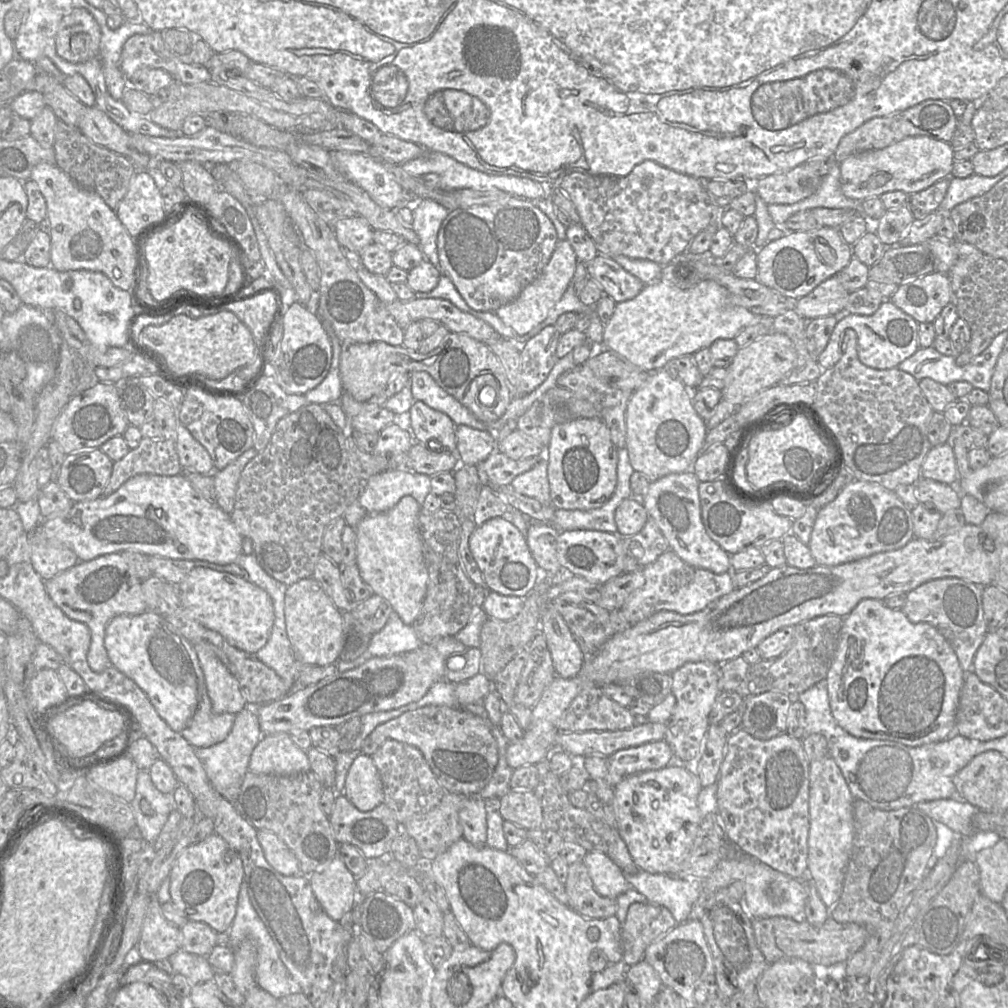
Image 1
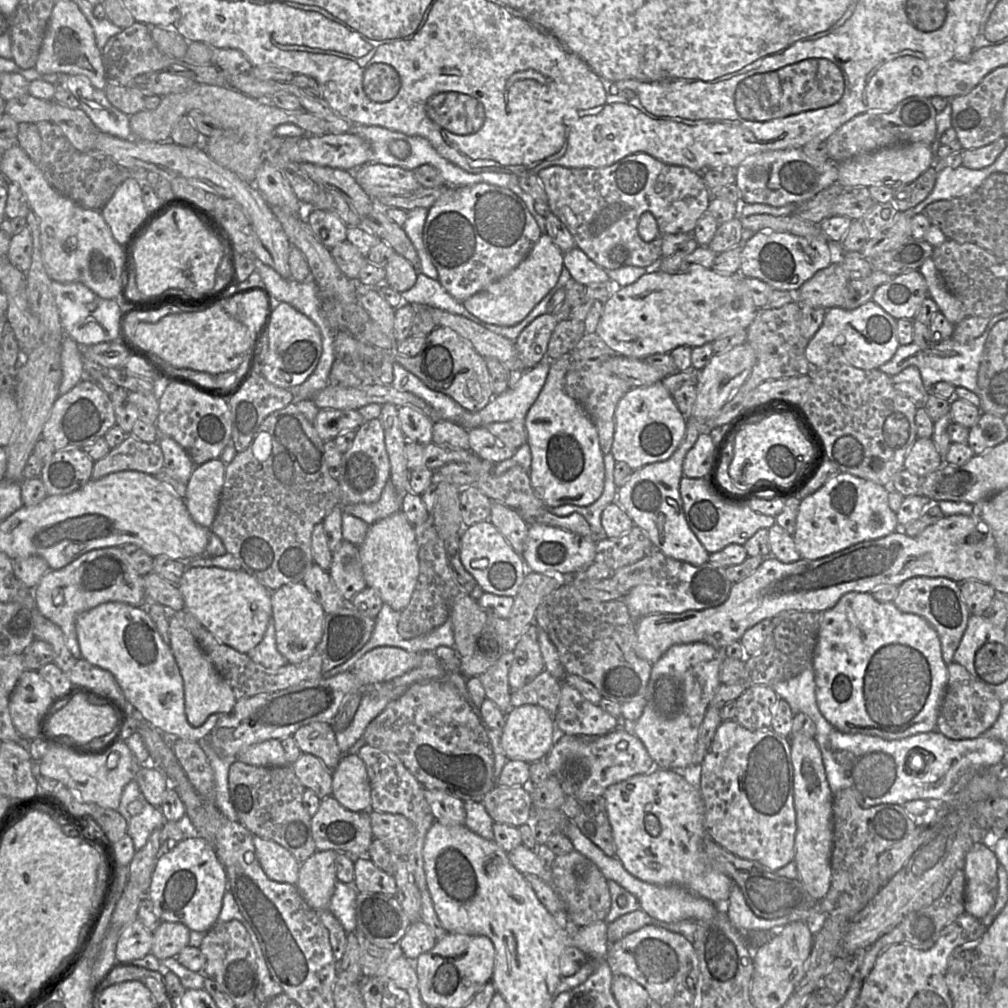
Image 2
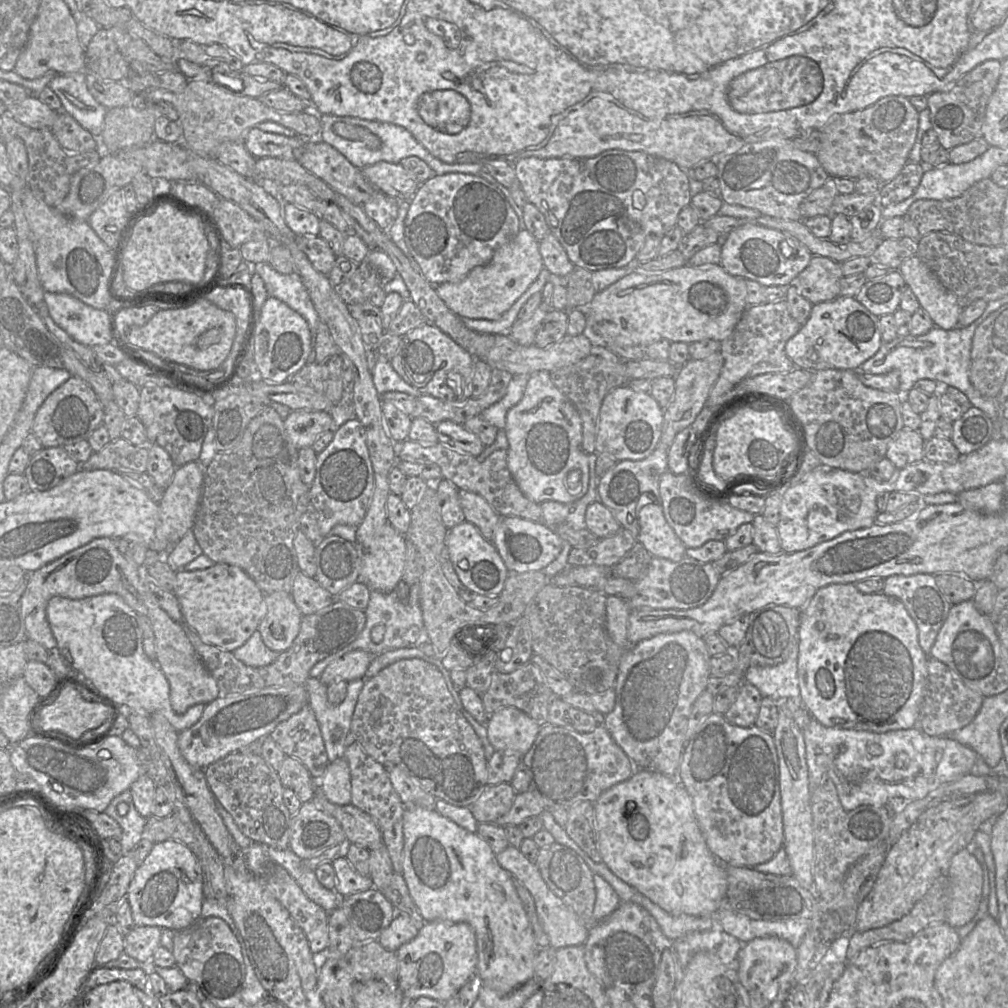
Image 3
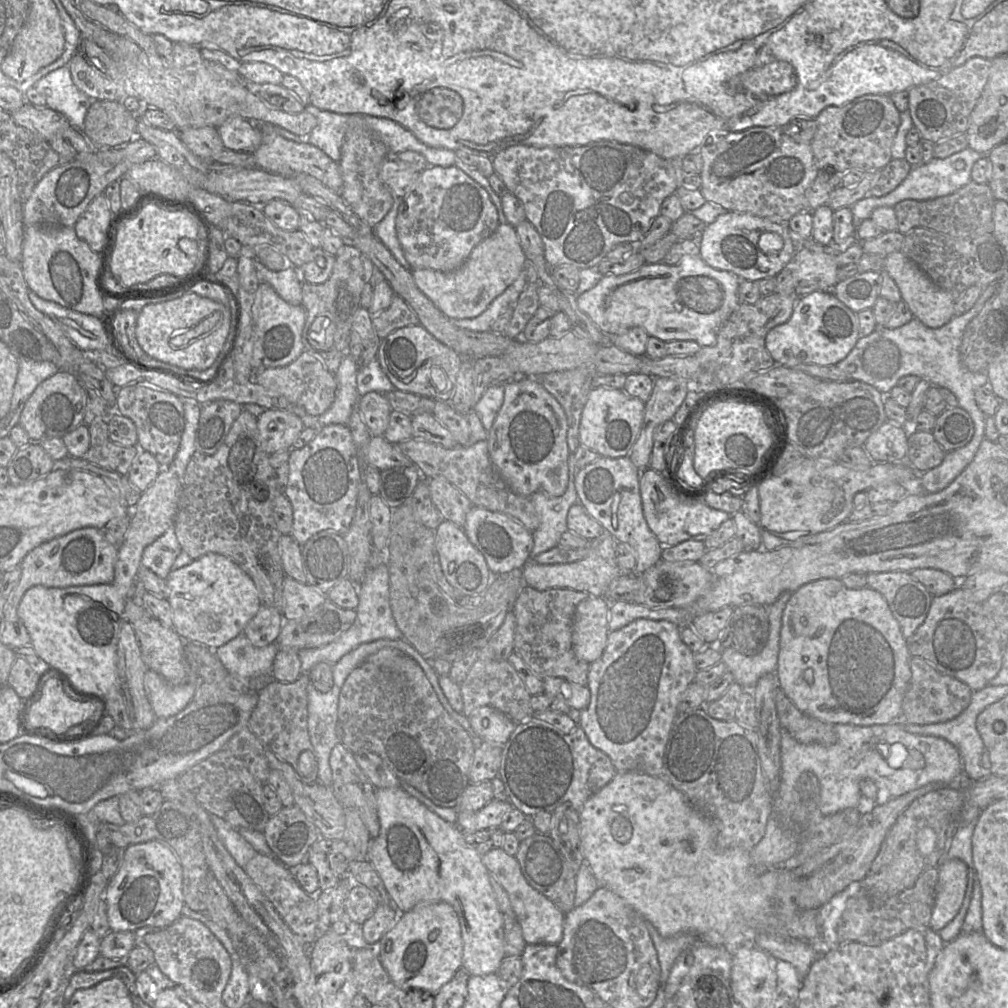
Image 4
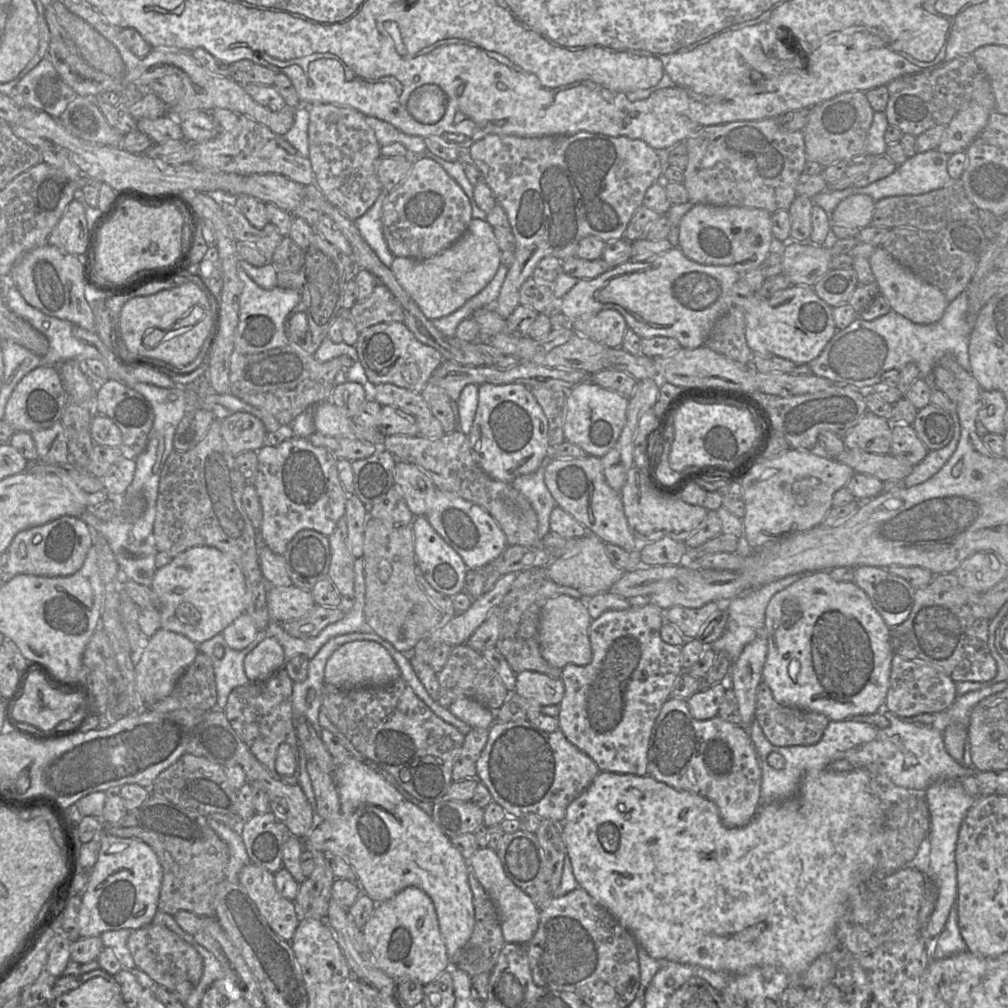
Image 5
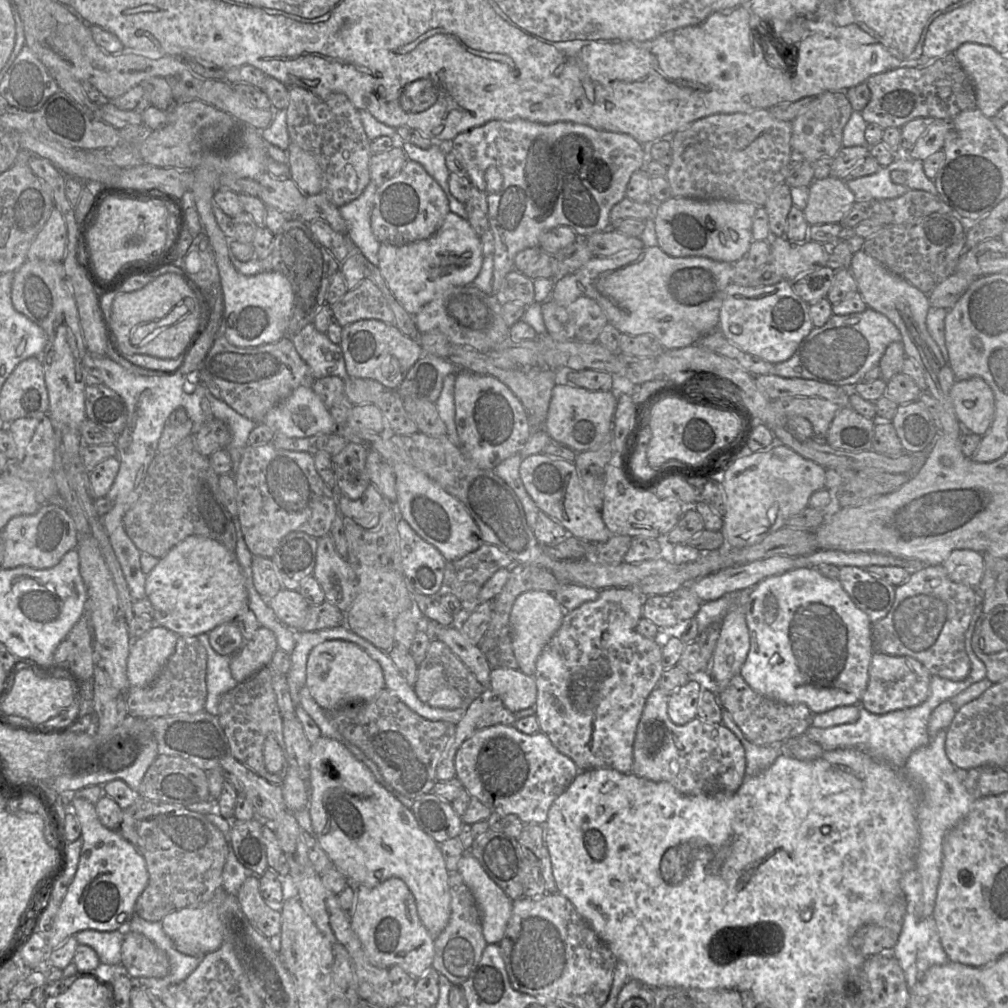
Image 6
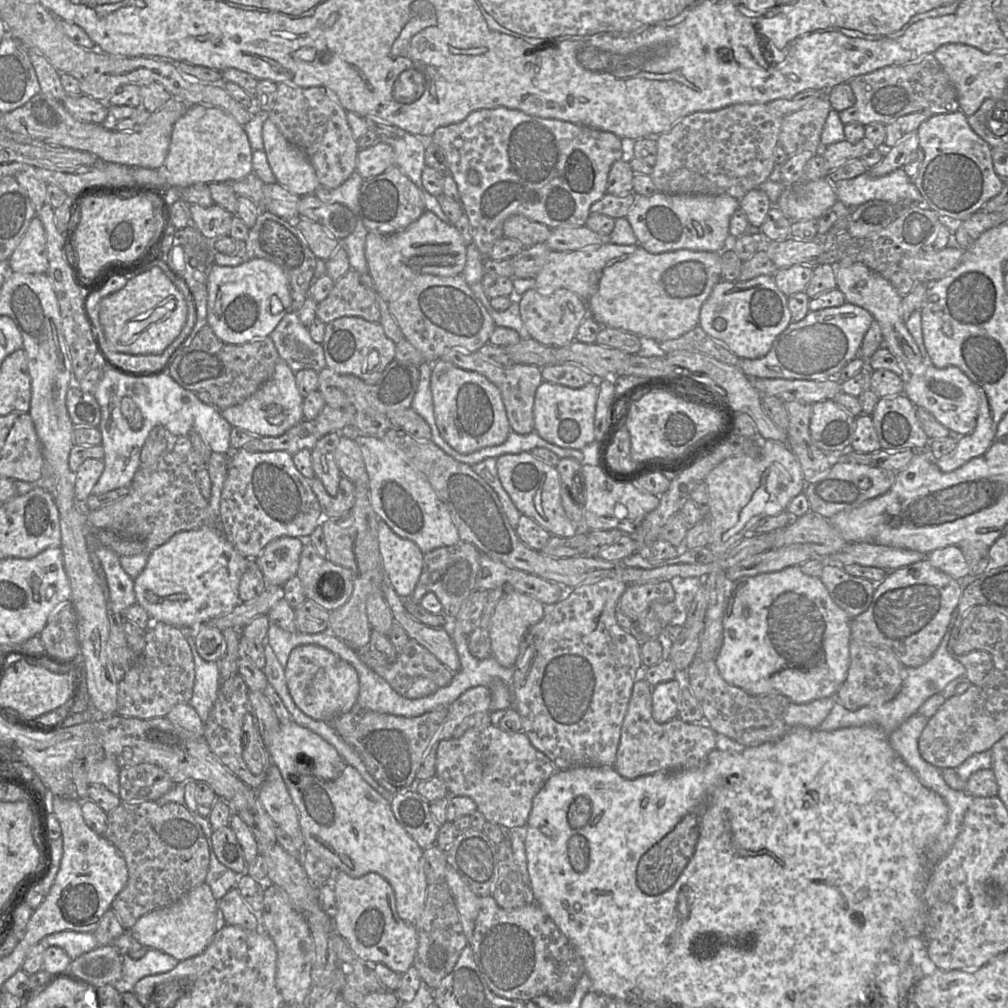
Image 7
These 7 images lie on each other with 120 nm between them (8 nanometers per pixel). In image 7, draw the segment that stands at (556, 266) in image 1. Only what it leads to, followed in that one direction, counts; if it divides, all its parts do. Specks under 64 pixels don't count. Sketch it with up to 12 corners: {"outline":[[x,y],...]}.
{"outline":[[426,210],[369,231],[368,273],[384,301],[419,275],[461,275],[467,243]]}

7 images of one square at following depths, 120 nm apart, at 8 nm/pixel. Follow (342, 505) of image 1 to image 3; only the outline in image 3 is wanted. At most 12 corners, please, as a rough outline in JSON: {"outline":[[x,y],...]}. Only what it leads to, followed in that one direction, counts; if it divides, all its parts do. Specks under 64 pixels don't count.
{"outline":[[267,407],[204,467],[191,532],[266,595],[300,573],[309,486]]}

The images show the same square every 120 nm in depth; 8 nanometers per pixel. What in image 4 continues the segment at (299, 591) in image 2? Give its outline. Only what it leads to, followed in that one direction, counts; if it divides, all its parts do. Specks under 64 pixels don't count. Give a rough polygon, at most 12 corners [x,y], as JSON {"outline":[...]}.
{"outline":[[260,604],[243,634],[253,646],[275,643],[281,610]]}

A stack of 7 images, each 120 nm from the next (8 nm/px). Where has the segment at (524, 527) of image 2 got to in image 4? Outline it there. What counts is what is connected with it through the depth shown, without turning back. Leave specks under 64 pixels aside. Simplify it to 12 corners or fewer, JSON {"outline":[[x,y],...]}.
{"outline":[[444,477],[428,482],[431,500],[445,521],[462,527],[474,506]]}

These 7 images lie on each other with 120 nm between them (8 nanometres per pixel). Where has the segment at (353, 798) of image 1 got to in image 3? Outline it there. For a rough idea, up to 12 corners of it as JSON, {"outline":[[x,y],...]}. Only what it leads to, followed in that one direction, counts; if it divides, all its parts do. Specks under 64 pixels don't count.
{"outline":[[343,757],[315,780],[329,802],[351,805],[351,774]]}

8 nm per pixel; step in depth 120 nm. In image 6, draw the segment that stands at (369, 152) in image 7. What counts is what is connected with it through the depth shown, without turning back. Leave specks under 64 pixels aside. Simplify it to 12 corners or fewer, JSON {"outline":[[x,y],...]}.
{"outline":[[403,146],[372,154],[371,181],[396,176],[408,158]]}

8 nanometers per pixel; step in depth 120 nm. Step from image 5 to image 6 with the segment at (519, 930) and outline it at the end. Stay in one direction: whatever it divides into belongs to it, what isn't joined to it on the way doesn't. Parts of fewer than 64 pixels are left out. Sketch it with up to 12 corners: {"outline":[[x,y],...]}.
{"outline":[[472,854],[456,872],[475,898],[486,942],[498,944],[513,901]]}

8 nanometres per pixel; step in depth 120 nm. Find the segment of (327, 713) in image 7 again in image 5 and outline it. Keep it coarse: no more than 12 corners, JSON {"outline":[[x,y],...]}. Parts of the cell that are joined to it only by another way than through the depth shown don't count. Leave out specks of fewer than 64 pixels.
{"outline":[[371,641],[341,645],[324,669],[339,690],[400,678],[389,652]]}

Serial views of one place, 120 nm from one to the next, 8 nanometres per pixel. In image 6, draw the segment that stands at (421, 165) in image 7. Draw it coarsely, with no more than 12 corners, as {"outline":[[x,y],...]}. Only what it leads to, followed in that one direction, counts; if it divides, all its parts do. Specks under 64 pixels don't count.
{"outline":[[397,141],[449,197],[450,172],[440,144],[421,148]]}

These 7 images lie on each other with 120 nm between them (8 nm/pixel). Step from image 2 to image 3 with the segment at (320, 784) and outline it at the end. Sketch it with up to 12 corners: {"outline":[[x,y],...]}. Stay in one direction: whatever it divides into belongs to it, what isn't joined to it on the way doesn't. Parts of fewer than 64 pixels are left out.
{"outline":[[286,757],[277,773],[302,803],[316,794],[316,780],[301,761]]}

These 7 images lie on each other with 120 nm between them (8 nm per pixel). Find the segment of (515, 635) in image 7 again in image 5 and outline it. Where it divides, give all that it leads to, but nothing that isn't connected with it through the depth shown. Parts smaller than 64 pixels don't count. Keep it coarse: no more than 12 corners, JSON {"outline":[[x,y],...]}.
{"outline":[[580,599],[540,611],[542,657],[562,669],[591,662],[592,622]]}

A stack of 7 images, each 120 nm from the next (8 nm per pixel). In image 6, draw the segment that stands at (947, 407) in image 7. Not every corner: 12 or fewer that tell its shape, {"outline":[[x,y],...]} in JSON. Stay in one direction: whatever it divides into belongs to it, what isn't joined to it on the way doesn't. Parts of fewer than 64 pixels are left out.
{"outline":[[982,378],[951,388],[956,418],[984,435],[995,396]]}

